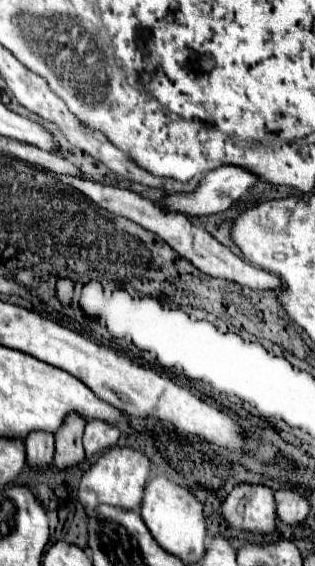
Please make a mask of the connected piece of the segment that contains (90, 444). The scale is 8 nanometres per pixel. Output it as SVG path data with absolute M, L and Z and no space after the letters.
M89 422L85 426L85 436L83 436L83 448L85 448L85 458L91 460L103 452L107 452L109 448L113 448L117 444L121 436L121 430L117 426L105 424L105 422Z

